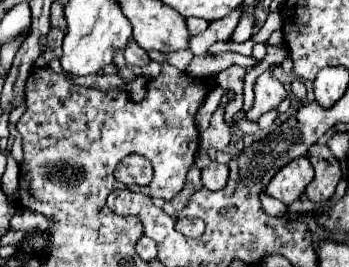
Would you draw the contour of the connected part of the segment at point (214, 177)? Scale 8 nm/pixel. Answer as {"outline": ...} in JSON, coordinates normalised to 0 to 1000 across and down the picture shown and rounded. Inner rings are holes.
{"outline":[[[607,607],[596,629],[579,637],[579,689],[596,712],[636,712],[653,689],[653,622]]]}

